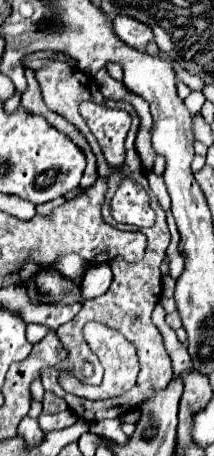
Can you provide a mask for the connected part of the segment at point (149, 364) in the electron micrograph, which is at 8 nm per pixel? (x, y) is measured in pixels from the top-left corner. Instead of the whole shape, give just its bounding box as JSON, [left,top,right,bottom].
[41,192,173,424]

